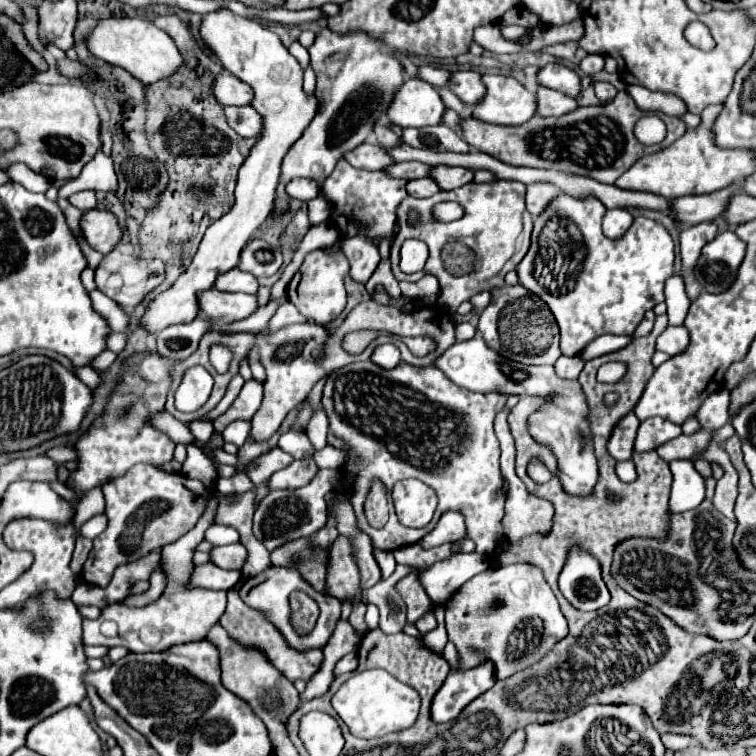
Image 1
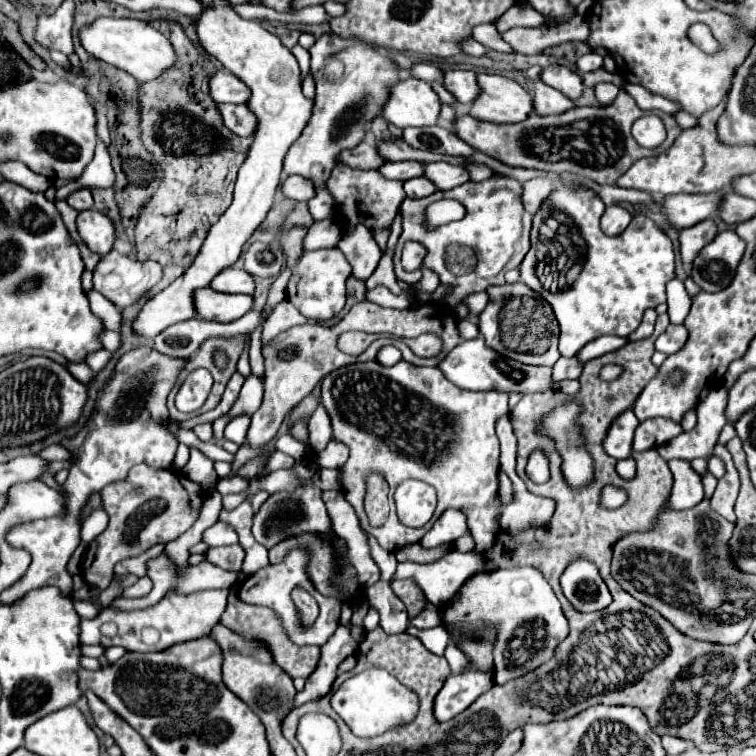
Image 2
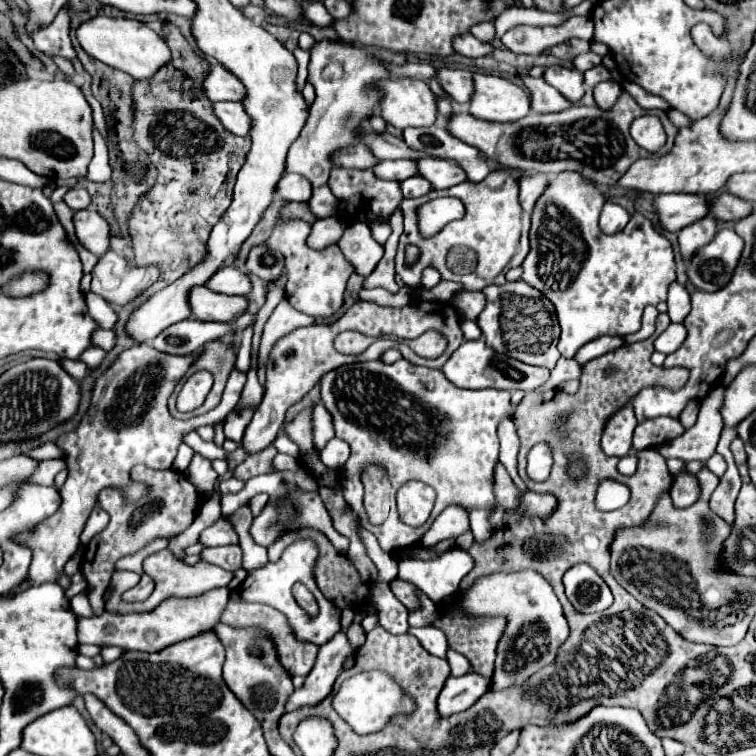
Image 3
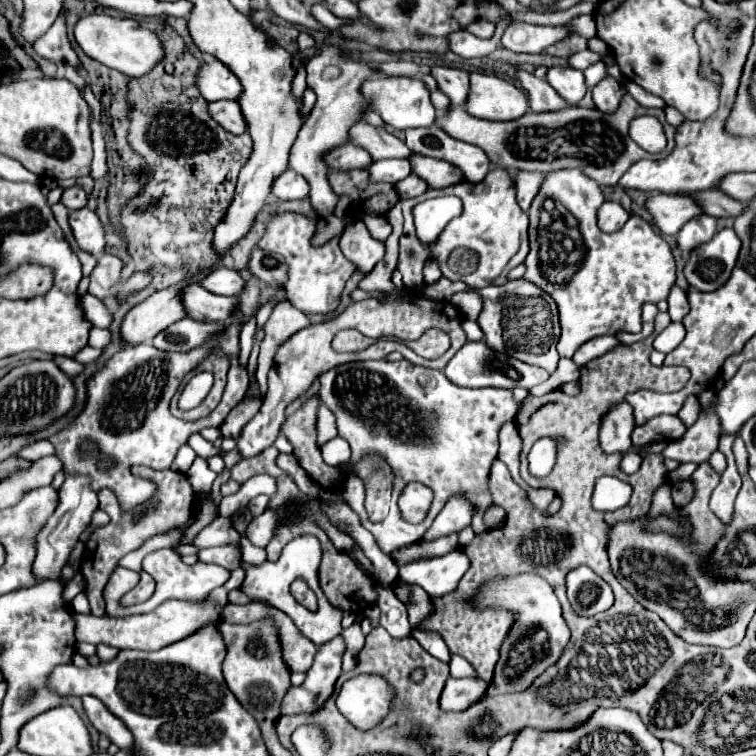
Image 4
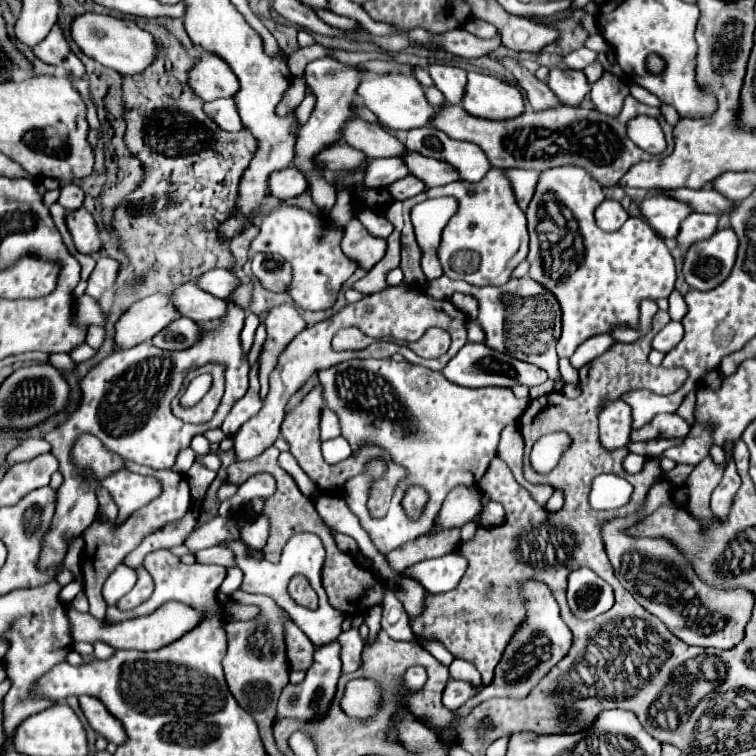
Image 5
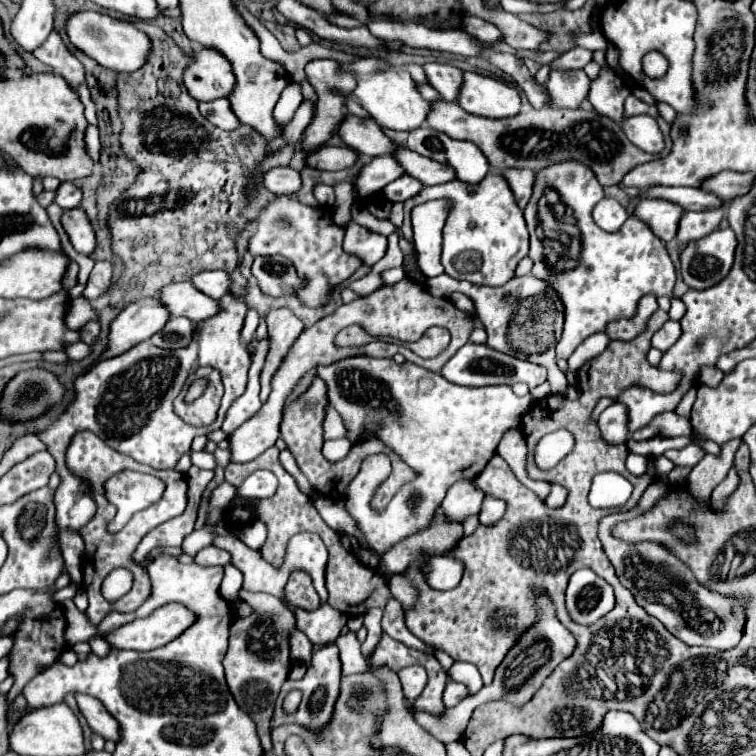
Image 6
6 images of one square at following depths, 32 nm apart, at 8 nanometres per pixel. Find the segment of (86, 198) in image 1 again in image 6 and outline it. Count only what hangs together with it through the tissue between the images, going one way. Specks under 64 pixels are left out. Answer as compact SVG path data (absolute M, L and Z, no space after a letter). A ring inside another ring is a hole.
M64 182L64 184L60 184L54 202L58 206L62 206L64 210L72 210L72 208L80 206L80 200L82 200L82 190L78 190L72 182Z

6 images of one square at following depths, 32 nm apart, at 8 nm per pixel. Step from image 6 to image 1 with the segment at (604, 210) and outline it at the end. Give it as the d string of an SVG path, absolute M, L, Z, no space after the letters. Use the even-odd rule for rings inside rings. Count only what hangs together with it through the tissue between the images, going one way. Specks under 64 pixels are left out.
M620 208L606 210L604 222L602 222L604 236L610 240L618 240L626 234L626 230L632 226L632 222L634 222L634 218L628 210L620 210Z

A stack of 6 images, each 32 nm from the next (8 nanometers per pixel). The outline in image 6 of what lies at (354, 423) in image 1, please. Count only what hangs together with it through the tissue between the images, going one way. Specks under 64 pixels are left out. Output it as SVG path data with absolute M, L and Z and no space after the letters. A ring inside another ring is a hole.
M348 358L328 368L318 368L318 376L328 388L330 408L338 410L344 420L346 438L356 444L362 434L370 432L372 438L384 442L416 474L412 482L394 494L392 504L380 514L370 506L372 494L368 494L368 488L346 490L346 508L378 554L426 530L448 488L458 480L476 480L496 454L504 430L520 424L532 404L530 394L518 398L508 386L464 388L448 382L438 372L410 362L396 364L392 358ZM412 492L424 496L416 508L408 508L406 504Z

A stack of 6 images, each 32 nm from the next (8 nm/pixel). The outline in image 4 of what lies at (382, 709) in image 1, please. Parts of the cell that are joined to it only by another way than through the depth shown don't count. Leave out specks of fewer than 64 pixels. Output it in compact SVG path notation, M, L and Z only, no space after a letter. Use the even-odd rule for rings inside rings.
M358 674L342 684L336 708L356 730L376 728L392 710L396 690L384 676Z

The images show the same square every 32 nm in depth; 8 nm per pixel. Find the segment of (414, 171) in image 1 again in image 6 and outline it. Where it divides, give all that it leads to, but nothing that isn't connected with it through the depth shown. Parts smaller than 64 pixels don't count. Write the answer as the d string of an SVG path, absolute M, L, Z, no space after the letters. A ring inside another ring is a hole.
M392 156L372 158L368 164L362 166L358 178L354 180L354 196L364 200L404 174L406 170L400 166L398 160L392 160Z

